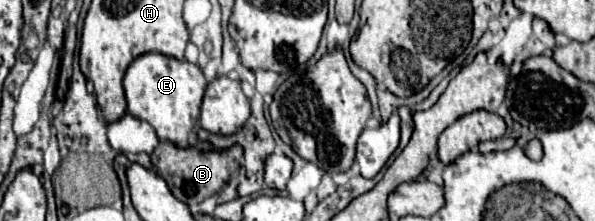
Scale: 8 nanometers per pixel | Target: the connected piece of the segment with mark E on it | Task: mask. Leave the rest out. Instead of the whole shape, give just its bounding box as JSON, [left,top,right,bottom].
[124,53,208,147]

